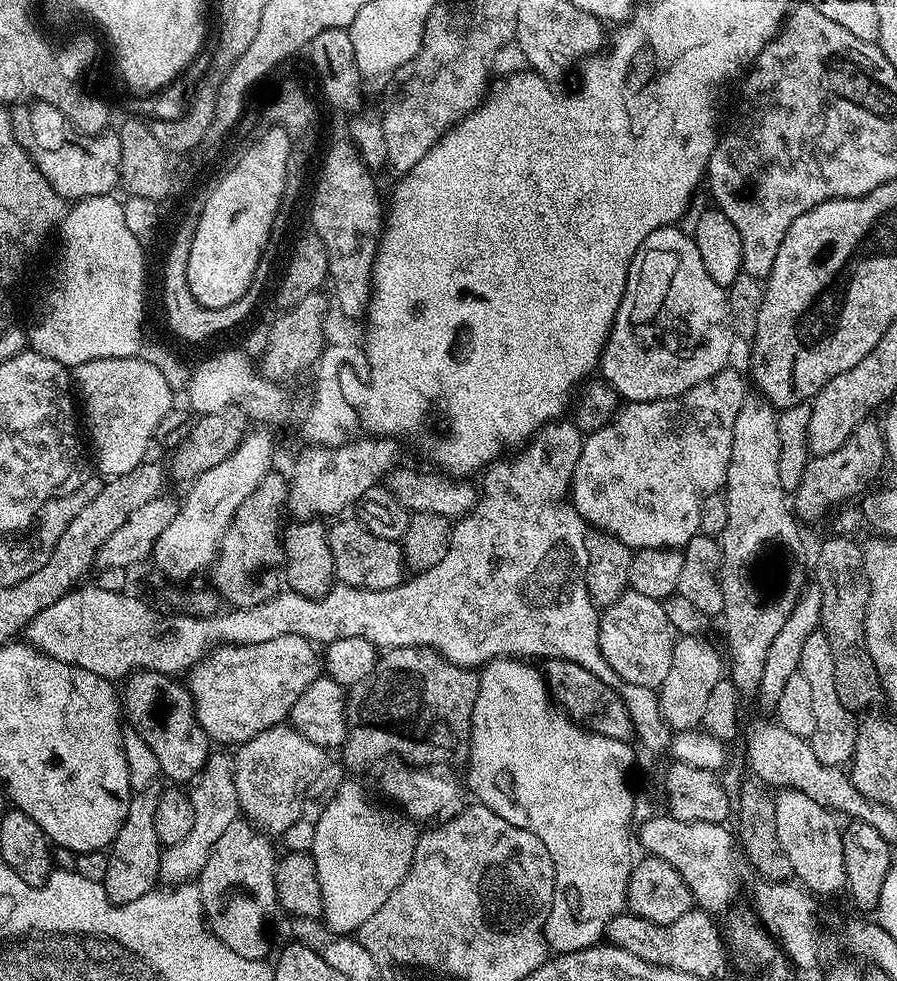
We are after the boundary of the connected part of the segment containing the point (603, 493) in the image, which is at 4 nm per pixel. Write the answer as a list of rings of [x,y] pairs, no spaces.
[[[723,368],[721,372],[714,374],[714,378],[669,400],[625,403],[613,415],[609,424],[585,435],[570,489],[571,502],[585,525],[609,532],[633,550],[680,550],[690,542],[690,538],[698,535],[698,514],[702,514],[702,502],[706,502],[710,494],[725,487],[730,450],[734,442],[734,418],[738,418],[738,410],[742,410],[746,395],[744,380],[734,368]]]

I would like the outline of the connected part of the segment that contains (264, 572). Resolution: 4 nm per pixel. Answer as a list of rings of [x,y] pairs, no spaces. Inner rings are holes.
[[[273,470],[262,478],[258,484],[258,490],[242,502],[238,508],[238,514],[230,522],[226,534],[220,543],[220,555],[216,557],[214,573],[216,572],[216,588],[220,591],[228,606],[232,608],[249,608],[258,606],[260,602],[266,602],[274,598],[281,591],[284,580],[284,542],[282,539],[282,523],[280,519],[286,516],[286,505],[288,502],[289,477],[284,476],[279,470]]]

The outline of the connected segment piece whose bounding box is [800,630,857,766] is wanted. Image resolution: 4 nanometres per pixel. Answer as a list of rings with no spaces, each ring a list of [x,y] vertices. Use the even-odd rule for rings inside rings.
[[[823,630],[812,632],[810,638],[806,638],[806,643],[802,646],[800,673],[802,678],[806,678],[806,682],[810,682],[814,698],[814,734],[810,737],[810,743],[815,757],[829,760],[833,765],[847,765],[854,754],[857,721],[852,720],[853,713],[842,702],[836,689],[834,654],[830,654],[830,638],[826,638]]]

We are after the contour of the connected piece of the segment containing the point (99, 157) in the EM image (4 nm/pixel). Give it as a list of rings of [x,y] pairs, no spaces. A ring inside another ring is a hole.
[[[85,135],[84,144],[67,142],[60,150],[54,150],[46,157],[35,159],[45,178],[65,202],[77,202],[92,196],[115,193],[120,184],[122,146],[119,135]]]

